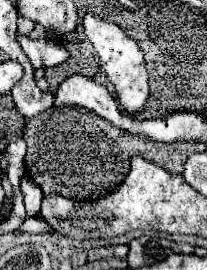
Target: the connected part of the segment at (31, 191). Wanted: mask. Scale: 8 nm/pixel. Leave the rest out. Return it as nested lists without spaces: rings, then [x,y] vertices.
[[[24,176],[20,182],[22,194],[24,194],[24,204],[26,204],[26,212],[28,216],[38,216],[40,214],[40,202],[42,202],[42,190],[28,178]]]

